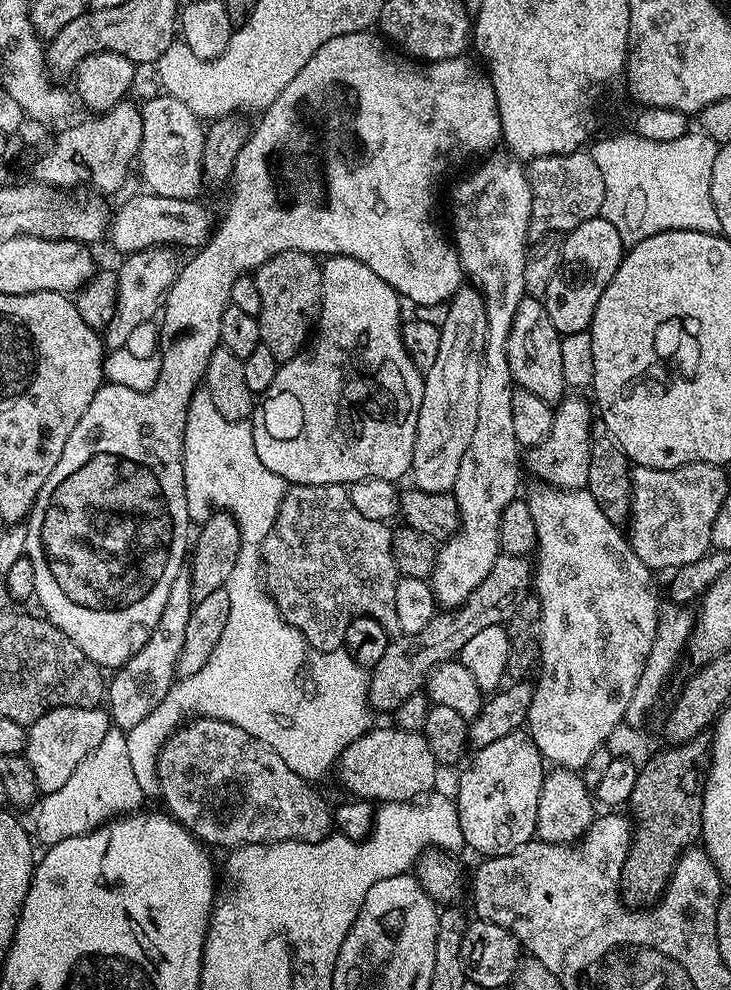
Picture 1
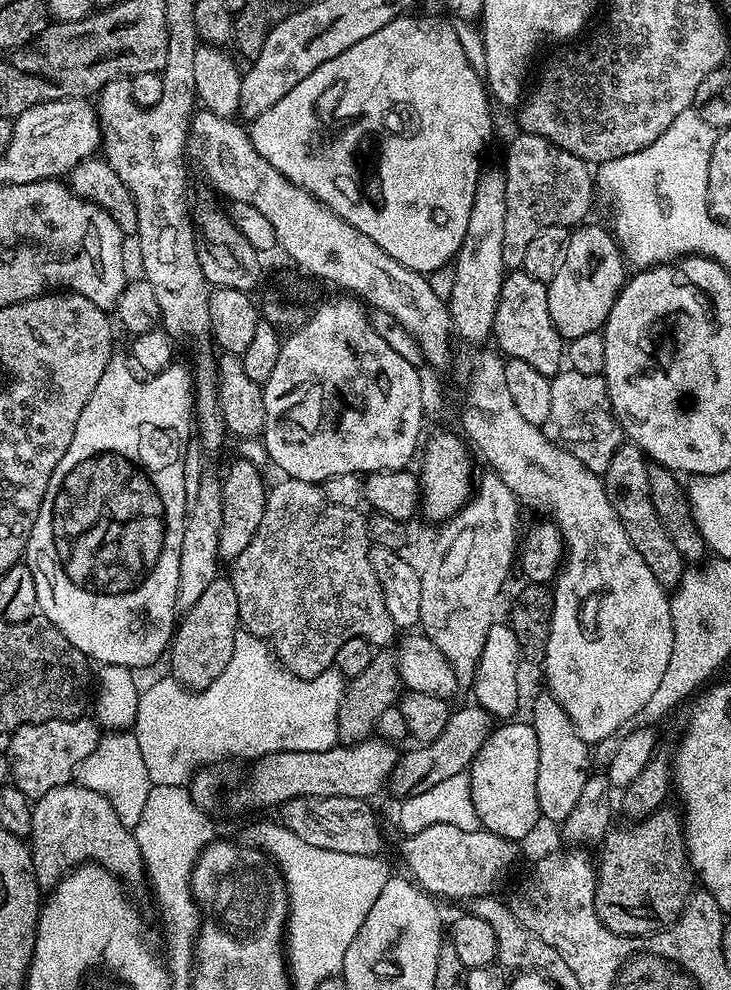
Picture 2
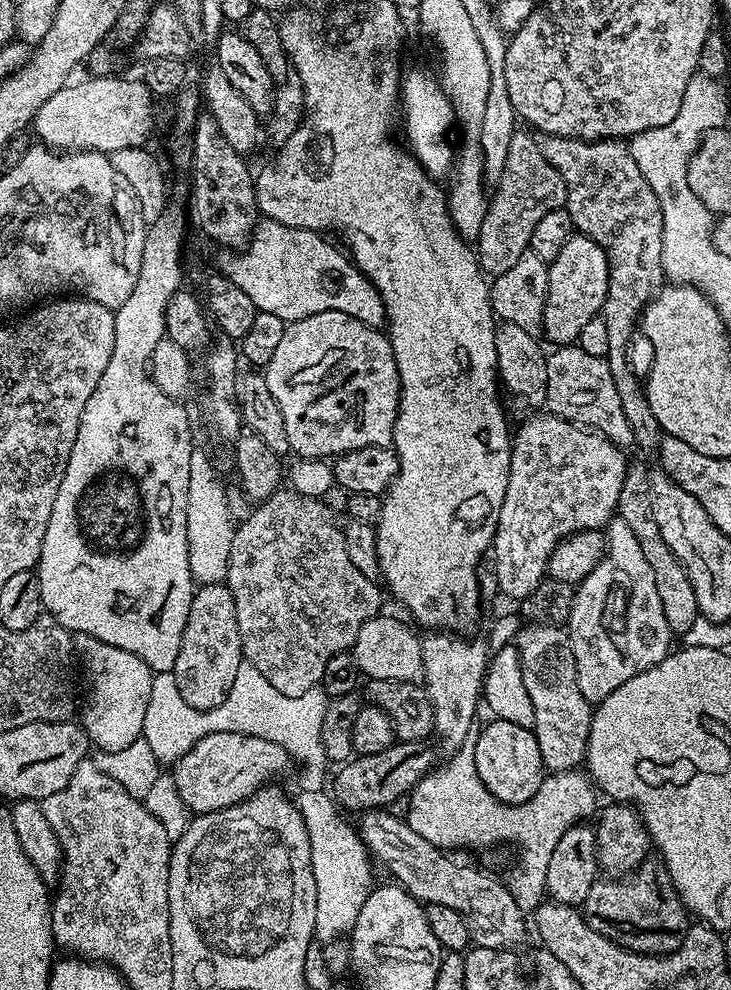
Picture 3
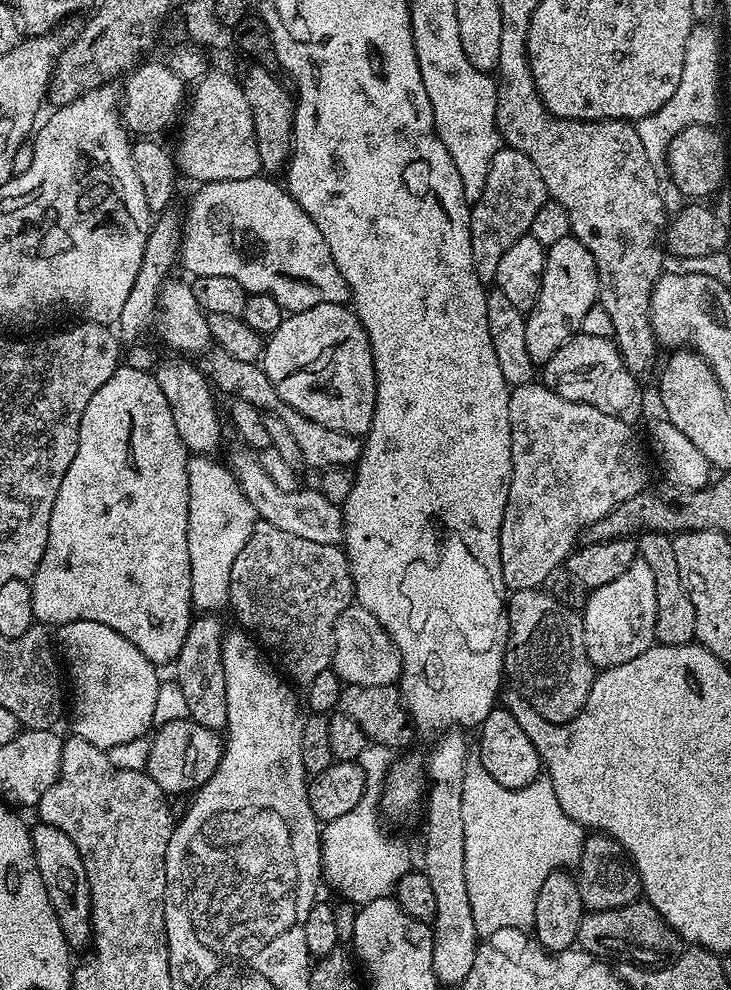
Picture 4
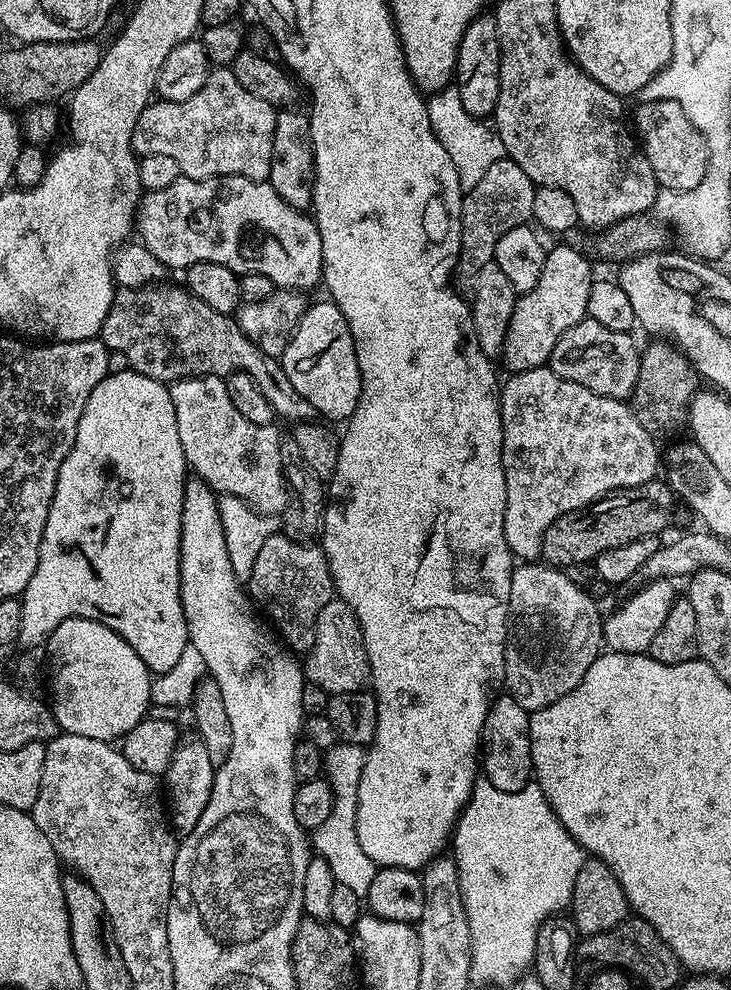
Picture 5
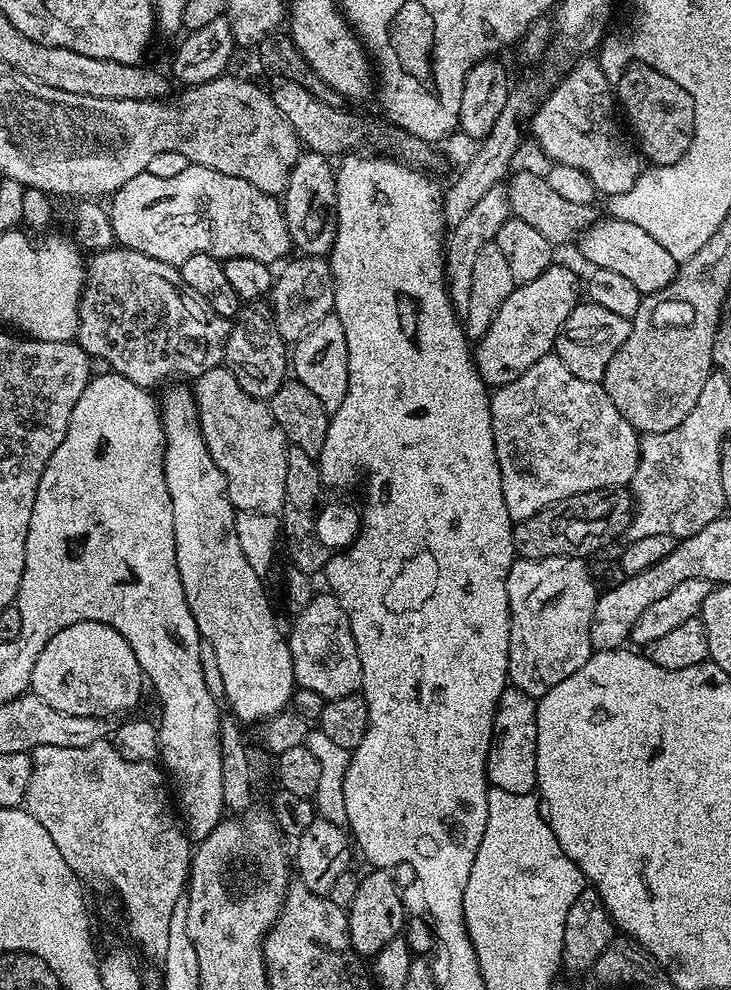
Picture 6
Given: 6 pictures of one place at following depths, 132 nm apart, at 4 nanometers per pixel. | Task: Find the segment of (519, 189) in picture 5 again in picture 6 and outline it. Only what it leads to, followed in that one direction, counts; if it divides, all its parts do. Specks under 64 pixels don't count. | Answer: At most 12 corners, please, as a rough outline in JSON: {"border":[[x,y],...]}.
{"border":[[508,189],[487,190],[444,241],[457,316],[470,310],[474,262],[510,218]]}

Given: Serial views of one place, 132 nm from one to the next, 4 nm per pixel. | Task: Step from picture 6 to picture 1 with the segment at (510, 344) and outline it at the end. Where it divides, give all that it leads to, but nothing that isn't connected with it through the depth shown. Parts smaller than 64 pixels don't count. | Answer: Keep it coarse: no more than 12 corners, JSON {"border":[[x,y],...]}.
{"border":[[598,215],[564,236],[543,302],[561,336],[587,332],[624,261]]}

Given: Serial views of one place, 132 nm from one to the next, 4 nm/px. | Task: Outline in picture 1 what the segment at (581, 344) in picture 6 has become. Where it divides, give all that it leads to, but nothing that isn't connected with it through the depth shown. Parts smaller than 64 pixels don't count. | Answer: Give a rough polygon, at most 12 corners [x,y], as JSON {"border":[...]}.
{"border":[[565,395],[527,453],[541,485],[587,489],[594,408]]}

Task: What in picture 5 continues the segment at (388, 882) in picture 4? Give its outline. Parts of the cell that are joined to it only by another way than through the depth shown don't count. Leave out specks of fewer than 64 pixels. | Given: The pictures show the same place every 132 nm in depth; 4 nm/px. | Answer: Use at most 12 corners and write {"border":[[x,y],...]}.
{"border":[[366,748],[323,753],[334,794],[311,833],[337,884],[362,898],[377,865],[358,846],[358,782]]}

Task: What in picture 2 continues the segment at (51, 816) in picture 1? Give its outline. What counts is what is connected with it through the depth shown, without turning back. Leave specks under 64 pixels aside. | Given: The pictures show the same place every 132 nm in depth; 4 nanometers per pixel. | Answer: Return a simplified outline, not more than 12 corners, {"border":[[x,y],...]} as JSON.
{"border":[[105,733],[80,763],[85,788],[129,830],[153,784],[135,733]]}

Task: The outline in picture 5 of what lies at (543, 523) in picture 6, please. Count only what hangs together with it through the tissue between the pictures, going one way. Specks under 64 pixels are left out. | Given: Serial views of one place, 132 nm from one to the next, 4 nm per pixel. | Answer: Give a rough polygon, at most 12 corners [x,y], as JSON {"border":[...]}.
{"border":[[657,478],[562,514],[546,530],[549,565],[660,536],[674,493]]}

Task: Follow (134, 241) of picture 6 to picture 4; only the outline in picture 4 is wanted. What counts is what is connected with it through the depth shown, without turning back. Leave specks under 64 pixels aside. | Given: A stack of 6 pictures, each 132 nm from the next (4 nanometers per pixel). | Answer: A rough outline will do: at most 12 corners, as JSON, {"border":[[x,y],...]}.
{"border":[[261,174],[200,184],[179,263],[288,314],[347,305],[310,214]]}

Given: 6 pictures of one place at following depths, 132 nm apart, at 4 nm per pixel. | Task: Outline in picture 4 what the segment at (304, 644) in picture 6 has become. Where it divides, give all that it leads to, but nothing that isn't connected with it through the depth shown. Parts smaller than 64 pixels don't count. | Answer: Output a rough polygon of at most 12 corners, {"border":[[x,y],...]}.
{"border":[[358,603],[334,622],[333,672],[345,685],[400,679],[382,622]]}

